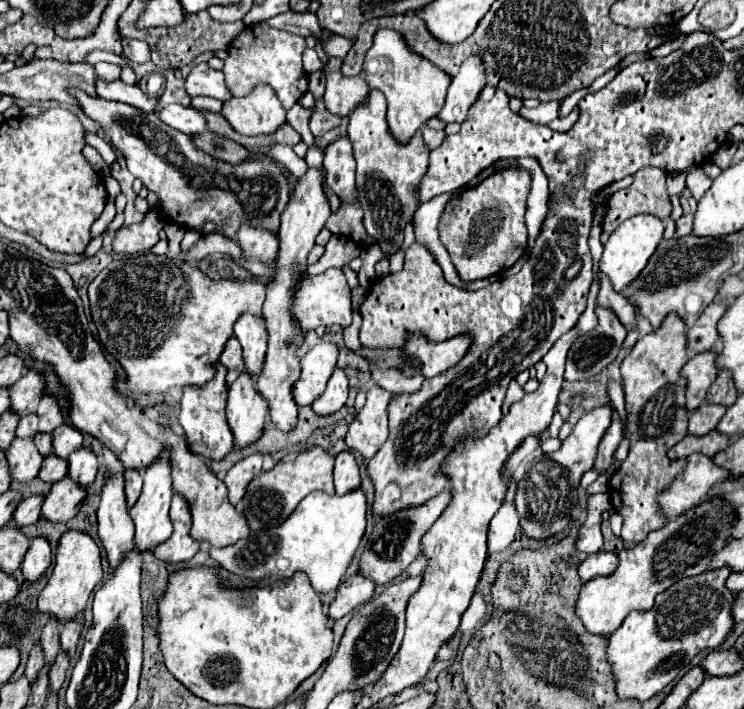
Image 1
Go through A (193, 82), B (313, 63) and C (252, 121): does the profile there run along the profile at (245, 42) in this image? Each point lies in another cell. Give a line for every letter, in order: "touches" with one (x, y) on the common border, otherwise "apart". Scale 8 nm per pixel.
A: touches (227, 84)
B: touches (302, 62)
C: touches (270, 87)

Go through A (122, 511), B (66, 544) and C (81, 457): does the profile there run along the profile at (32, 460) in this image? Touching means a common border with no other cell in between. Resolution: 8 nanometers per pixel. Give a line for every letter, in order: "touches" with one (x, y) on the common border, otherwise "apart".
A: apart
B: apart
C: apart

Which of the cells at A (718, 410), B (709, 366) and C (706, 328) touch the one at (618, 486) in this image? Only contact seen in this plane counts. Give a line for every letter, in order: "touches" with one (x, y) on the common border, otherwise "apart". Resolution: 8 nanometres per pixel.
A: touches (688, 423)
B: touches (687, 385)
C: touches (687, 343)

